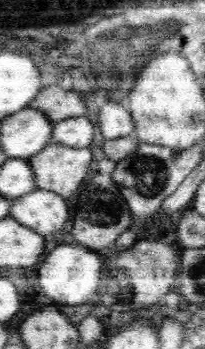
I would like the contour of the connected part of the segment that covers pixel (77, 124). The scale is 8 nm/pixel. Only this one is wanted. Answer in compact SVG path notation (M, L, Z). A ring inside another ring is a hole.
M88 115L63 119L54 124L49 143L60 143L68 147L87 147L94 137L94 125Z

